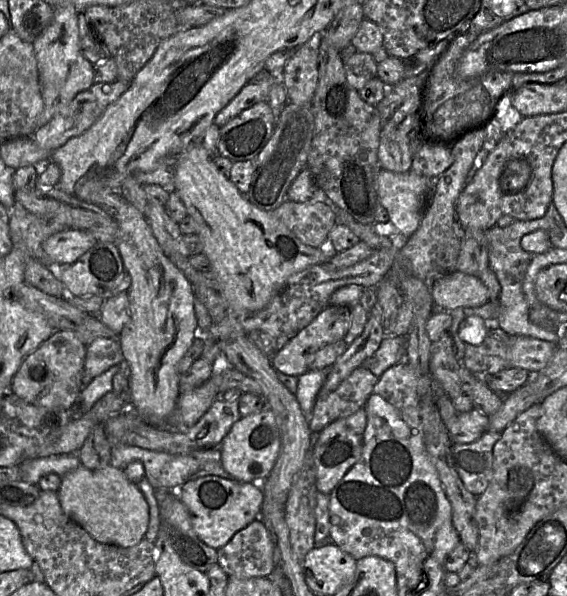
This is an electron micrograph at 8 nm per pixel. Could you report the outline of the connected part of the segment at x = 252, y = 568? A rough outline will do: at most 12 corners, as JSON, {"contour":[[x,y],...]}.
{"contour":[[260,518],[217,550],[228,577],[269,577],[274,544]]}

